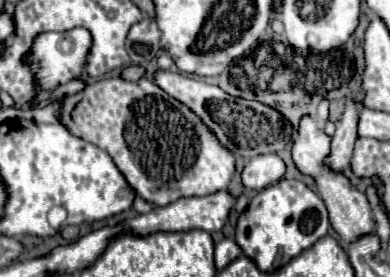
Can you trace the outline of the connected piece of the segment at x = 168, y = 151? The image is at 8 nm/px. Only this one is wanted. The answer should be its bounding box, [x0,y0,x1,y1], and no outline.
[61,77,235,207]

